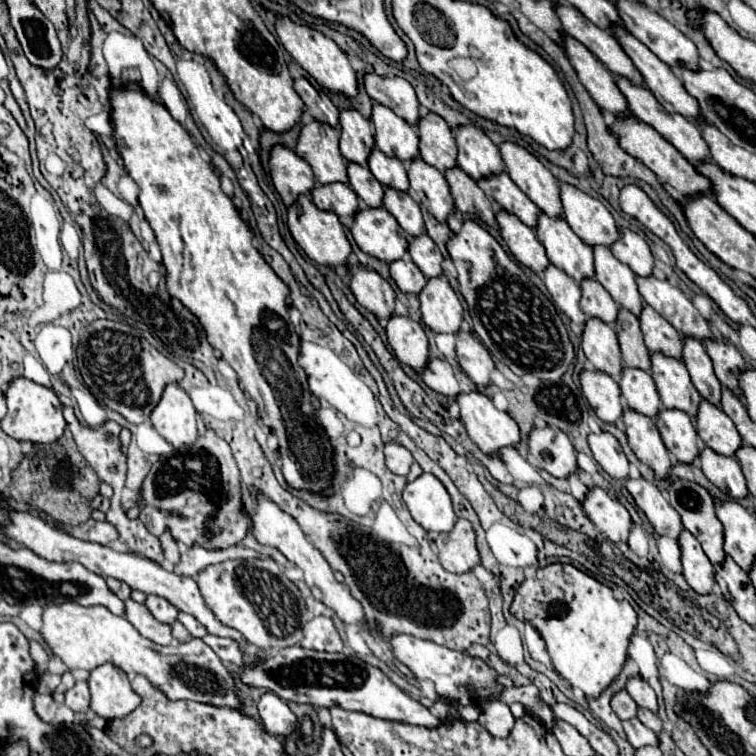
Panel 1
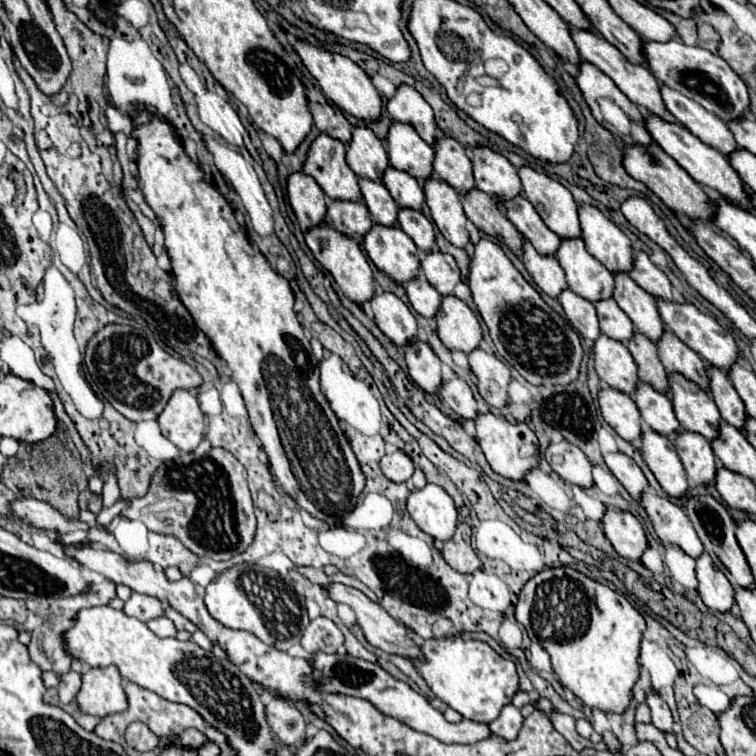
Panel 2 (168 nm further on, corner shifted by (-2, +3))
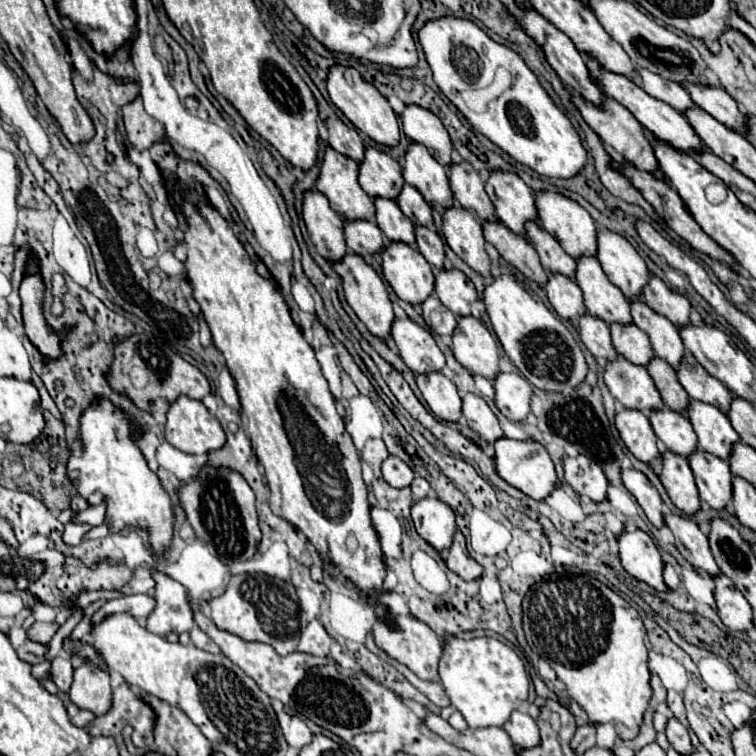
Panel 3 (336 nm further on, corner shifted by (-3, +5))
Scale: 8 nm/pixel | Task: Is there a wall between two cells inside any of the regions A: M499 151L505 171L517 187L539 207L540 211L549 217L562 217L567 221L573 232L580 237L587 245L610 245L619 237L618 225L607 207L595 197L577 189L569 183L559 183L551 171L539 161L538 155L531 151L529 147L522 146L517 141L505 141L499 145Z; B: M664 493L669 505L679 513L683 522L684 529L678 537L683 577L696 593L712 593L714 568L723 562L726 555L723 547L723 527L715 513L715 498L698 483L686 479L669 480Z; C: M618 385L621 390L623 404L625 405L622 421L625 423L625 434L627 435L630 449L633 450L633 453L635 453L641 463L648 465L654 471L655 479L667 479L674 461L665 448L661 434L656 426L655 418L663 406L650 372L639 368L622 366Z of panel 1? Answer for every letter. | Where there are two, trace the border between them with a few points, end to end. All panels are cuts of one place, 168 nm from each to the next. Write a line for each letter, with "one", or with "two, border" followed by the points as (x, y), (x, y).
A: two, border (560, 183), (559, 197), (562, 206), (562, 216)
B: two, border (684, 528), (698, 540), (702, 551), (714, 567)
C: two, border (625, 405), (648, 414), (654, 419)

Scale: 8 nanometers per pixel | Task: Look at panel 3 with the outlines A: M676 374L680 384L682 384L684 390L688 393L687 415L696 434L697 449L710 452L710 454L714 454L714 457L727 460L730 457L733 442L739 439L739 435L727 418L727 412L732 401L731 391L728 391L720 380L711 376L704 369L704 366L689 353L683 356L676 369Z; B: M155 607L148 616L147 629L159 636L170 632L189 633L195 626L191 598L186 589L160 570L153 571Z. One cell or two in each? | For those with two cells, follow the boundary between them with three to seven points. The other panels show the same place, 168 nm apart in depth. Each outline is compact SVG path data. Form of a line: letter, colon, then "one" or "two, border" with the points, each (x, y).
A: two, border (689, 399), (698, 399), (712, 403), (726, 413)
B: one

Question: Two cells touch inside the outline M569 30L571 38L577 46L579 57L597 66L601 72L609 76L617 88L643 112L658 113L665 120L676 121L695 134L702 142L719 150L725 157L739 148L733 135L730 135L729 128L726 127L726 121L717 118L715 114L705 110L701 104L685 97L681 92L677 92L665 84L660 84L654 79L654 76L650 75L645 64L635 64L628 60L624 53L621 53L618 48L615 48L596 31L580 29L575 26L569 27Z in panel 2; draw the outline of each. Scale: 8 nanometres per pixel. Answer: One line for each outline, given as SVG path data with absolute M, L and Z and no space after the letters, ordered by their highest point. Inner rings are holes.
M575 26L569 27L569 30L571 38L575 46L577 46L579 57L597 66L601 72L609 76L609 79L613 80L617 88L619 88L635 106L638 106L643 112L658 113L660 117L664 117L665 120L674 121L674 116L666 111L665 104L662 103L661 91L659 90L660 82L654 79L654 76L650 75L645 64L635 64L633 61L628 60L628 57L624 56L624 53L621 53L618 48L615 48L613 44L610 44L608 40L605 40L605 38L603 38L601 34L596 33L596 31L580 29Z
M660 84L659 90L662 103L665 104L666 111L674 116L674 121L685 126L702 142L716 148L725 157L739 148L726 127L726 121L717 118L695 100L685 97L665 84Z

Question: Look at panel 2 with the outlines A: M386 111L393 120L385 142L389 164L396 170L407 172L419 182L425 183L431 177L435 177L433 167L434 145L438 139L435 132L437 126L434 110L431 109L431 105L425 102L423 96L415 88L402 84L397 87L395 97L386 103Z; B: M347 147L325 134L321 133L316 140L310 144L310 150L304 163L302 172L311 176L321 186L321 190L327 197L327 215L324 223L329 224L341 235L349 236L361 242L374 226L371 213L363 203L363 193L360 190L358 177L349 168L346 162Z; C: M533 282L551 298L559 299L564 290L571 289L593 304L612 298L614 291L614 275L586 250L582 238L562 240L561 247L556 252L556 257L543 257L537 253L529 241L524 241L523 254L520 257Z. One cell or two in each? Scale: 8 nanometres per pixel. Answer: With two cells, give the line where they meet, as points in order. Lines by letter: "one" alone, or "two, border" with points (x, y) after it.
A: two, border (393, 121), (407, 123), (426, 143), (433, 147)
B: two, border (327, 200), (341, 199), (362, 202)
C: two, border (556, 257), (565, 274), (565, 280), (569, 288)

